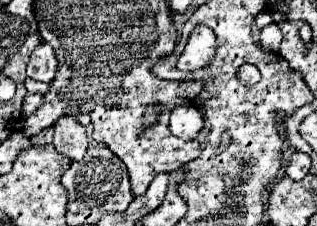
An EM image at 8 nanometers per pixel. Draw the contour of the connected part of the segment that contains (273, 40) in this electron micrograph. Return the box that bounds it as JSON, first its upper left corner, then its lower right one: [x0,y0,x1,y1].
[261,22,281,52]

